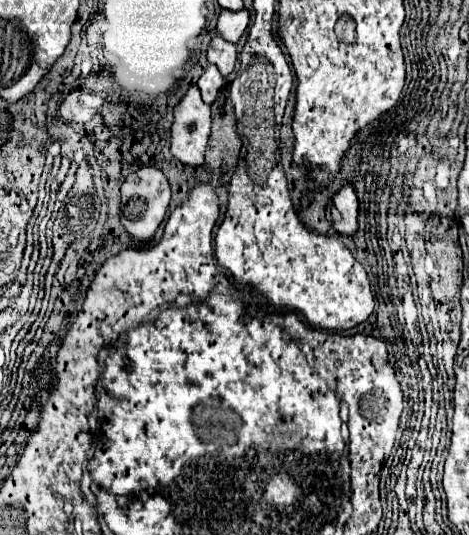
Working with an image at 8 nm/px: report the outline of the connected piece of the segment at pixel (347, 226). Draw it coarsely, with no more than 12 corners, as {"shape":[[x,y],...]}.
{"shape":[[343,187],[329,207],[343,215],[333,223],[339,235],[353,237],[359,225],[359,201],[353,187]]}

